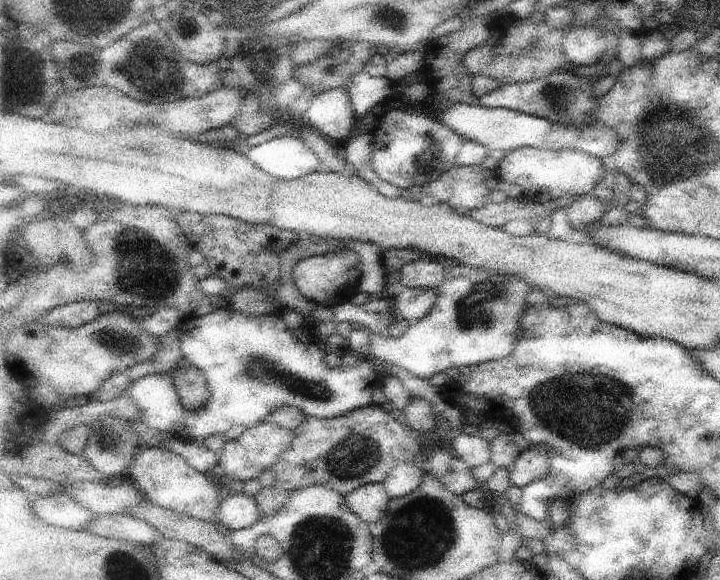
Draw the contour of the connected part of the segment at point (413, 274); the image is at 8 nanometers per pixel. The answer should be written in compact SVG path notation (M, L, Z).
M425 257L406 264L402 269L402 284L409 288L432 288L437 291L445 280L447 269Z

